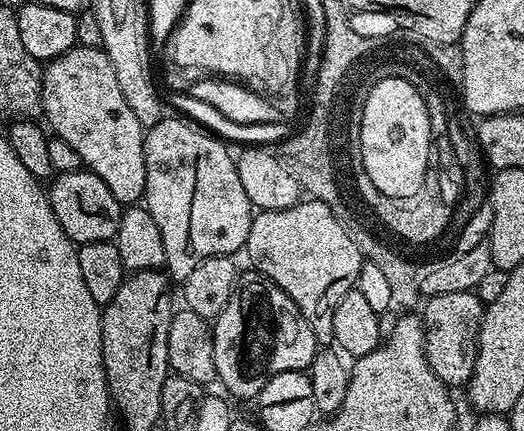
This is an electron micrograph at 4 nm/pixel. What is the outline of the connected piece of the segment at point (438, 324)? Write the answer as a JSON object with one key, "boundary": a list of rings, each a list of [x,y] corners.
{"boundary":[[[474,291],[457,294],[437,294],[426,297],[421,308],[425,330],[425,354],[433,374],[452,390],[462,389],[475,373],[479,353],[479,327],[483,321],[485,305]]]}

